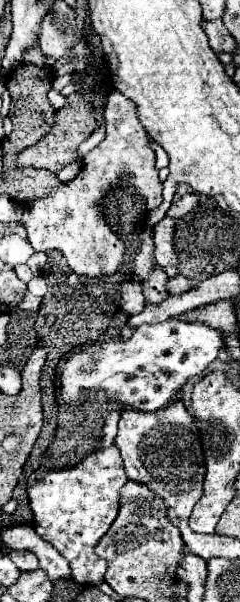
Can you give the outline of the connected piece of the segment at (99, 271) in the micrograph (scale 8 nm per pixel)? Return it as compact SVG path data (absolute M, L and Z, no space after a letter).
M111 92L105 106L105 140L83 156L83 168L71 182L65 182L47 198L35 200L25 212L21 222L27 228L29 242L35 250L59 250L65 254L71 270L79 276L99 278L119 270L109 266L109 246L113 248L113 228L103 214L103 200L111 194L113 184L125 182L143 196L147 204L161 204L161 180L155 168L155 154L149 148L147 132L137 118L137 106L121 92Z

